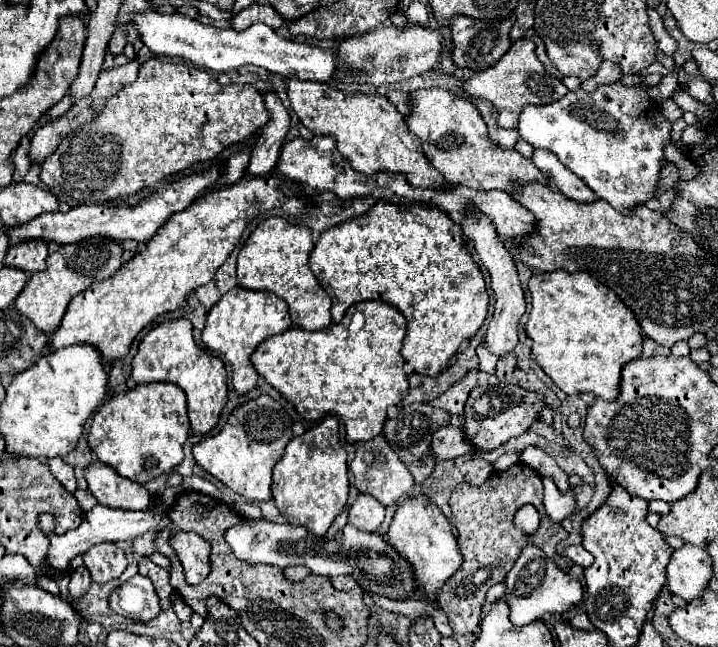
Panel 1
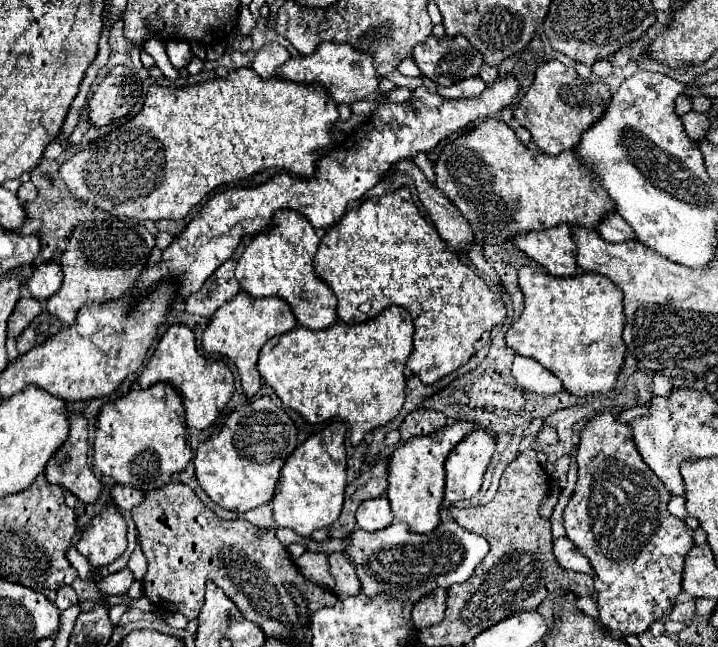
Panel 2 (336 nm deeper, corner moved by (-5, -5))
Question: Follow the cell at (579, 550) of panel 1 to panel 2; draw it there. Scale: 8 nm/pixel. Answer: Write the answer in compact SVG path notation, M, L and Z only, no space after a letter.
M567 536L553 540L553 554L555 554L555 558L559 560L559 564L561 564L565 570L593 574L593 568L591 568L591 564L589 564L589 560L585 558L585 554L581 554Z

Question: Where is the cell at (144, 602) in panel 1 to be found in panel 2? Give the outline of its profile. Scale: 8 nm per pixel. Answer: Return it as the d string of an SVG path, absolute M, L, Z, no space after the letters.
M123 568L123 570L115 572L115 574L105 576L101 582L96 583L96 587L101 592L105 592L105 594L117 594L117 596L121 596L121 594L125 594L129 590L129 586L133 582L135 582L133 572L129 568Z

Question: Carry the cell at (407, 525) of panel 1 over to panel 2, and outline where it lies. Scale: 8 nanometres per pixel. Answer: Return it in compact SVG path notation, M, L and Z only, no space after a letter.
M455 418L451 424L443 426L441 430L429 434L429 436L417 436L401 444L397 450L389 456L389 474L387 474L387 496L391 502L393 516L397 520L405 520L411 528L411 532L427 534L441 522L441 502L443 502L443 490L445 490L445 458L449 452L471 432L475 430L475 422L467 418Z

